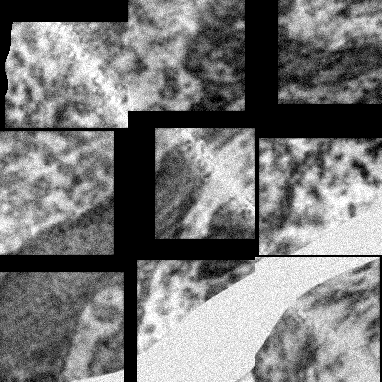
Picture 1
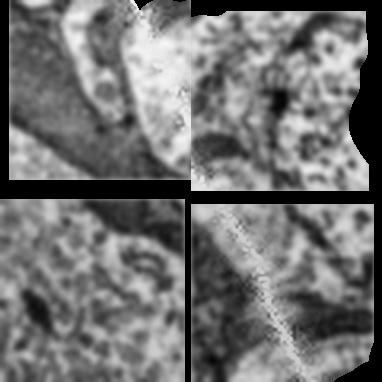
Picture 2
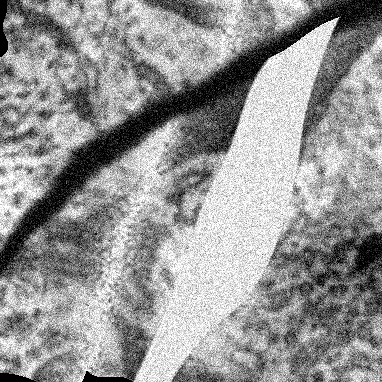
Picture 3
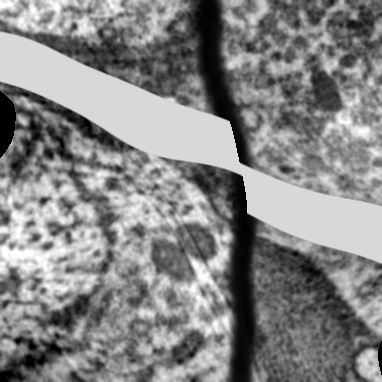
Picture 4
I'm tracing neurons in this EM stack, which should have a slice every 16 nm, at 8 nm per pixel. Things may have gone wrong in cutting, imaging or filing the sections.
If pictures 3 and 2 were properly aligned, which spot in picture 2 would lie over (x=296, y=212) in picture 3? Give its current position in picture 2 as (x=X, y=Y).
(x=102, y=263)

